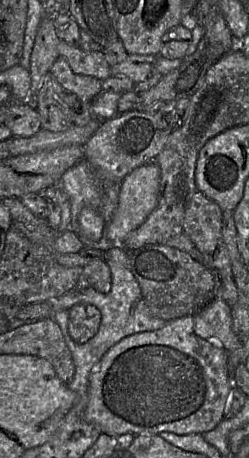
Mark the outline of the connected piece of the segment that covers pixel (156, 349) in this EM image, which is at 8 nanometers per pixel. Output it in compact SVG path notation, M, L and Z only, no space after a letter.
M193 315L183 316L167 322L161 329L129 335L104 354L90 376L84 419L97 426L101 434L108 435L203 434L224 418L232 382L227 351L195 334Z

